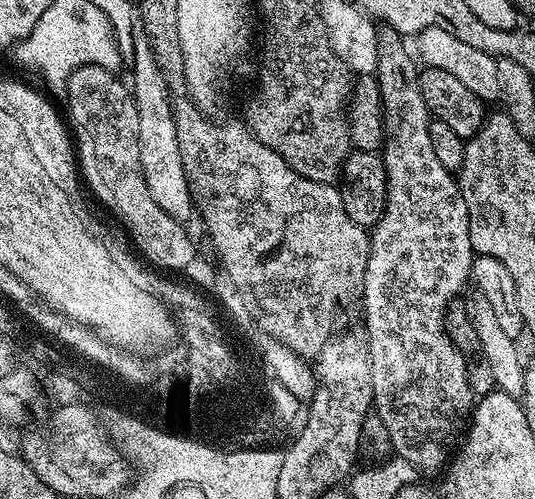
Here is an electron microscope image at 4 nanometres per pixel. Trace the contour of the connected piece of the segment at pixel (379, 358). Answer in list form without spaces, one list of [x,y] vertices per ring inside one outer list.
[[[390,28],[379,30],[379,59],[375,65],[374,76],[380,86],[380,104],[383,109],[383,145],[381,149],[381,161],[385,168],[387,177],[387,192],[385,201],[382,203],[379,221],[370,227],[369,237],[371,247],[369,248],[369,260],[365,264],[364,286],[361,295],[363,302],[363,314],[367,317],[367,328],[365,335],[368,340],[368,348],[372,354],[373,366],[373,398],[374,413],[383,421],[383,433],[386,441],[391,441],[391,446],[395,449],[394,453],[408,462],[416,471],[424,470],[427,474],[435,474],[448,465],[465,427],[468,425],[473,409],[473,395],[471,385],[467,379],[468,359],[453,344],[453,340],[447,334],[447,324],[445,319],[449,314],[449,307],[456,301],[455,297],[463,290],[463,285],[468,285],[471,277],[471,260],[473,251],[469,240],[469,216],[465,208],[465,200],[459,191],[459,184],[456,175],[437,160],[433,153],[433,144],[429,141],[429,124],[433,121],[425,100],[421,96],[421,84],[419,83],[420,67],[411,63],[411,58],[407,55],[407,46],[404,39],[397,31]]]

